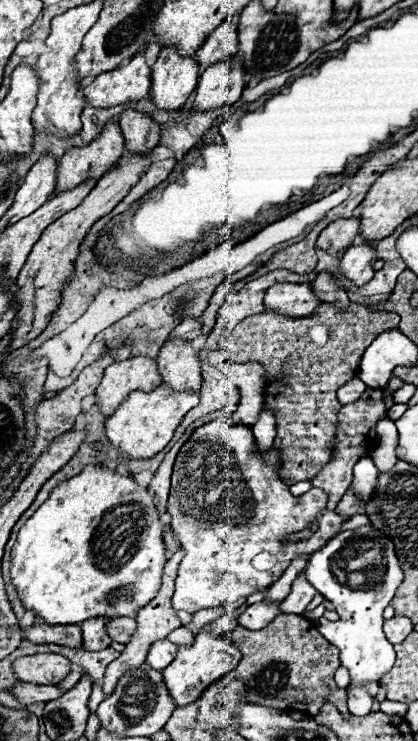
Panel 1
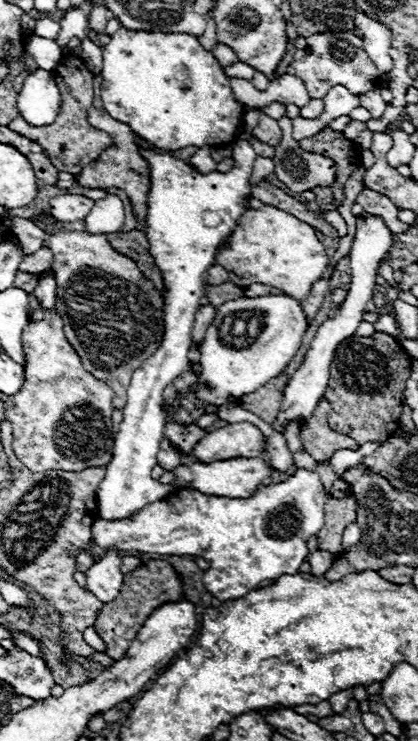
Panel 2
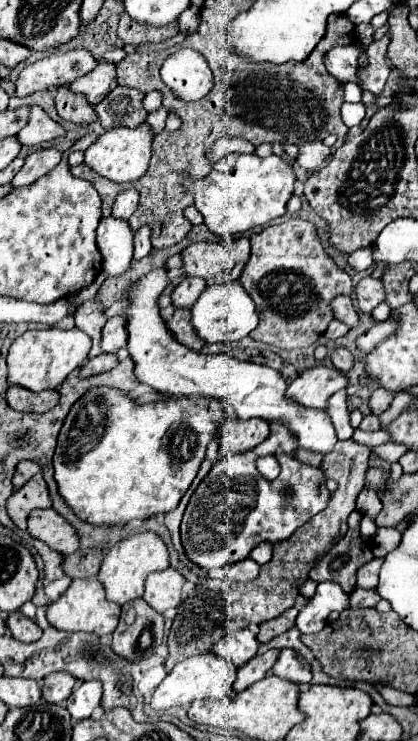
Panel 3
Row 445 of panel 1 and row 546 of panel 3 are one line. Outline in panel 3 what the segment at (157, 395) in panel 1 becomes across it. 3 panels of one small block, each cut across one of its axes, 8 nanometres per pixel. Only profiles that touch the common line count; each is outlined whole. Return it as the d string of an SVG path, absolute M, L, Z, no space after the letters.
M150 530L150 532L140 532L134 536L128 536L124 540L120 540L118 544L114 544L100 566L98 580L106 588L106 598L122 606L144 594L144 580L150 572L164 570L168 566L170 566L170 554L168 554L166 542L156 532Z

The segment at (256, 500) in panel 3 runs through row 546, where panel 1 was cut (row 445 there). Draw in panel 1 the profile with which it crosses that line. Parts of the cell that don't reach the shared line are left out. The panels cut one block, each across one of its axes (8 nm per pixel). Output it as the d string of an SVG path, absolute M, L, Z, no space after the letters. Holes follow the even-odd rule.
M230 418L214 420L196 428L192 438L182 446L176 456L166 504L172 516L170 530L184 550L172 596L172 606L176 610L198 612L218 608L238 598L248 598L258 590L266 590L286 572L294 558L316 552L326 544L326 540L330 540L330 536L340 532L342 518L336 512L326 510L326 492L312 488L302 496L292 496L288 486L278 478L278 464L280 460L276 450L268 450L264 456L258 456L252 428L230 424ZM314 522L316 530L310 538L290 542L290 534L302 532Z

